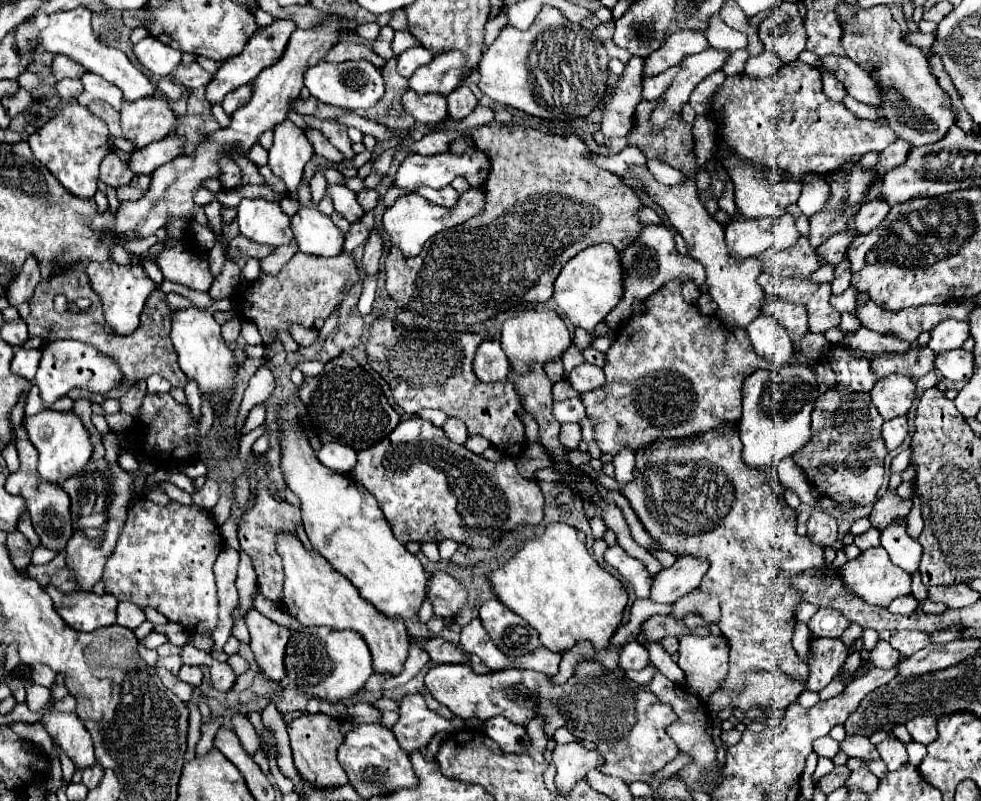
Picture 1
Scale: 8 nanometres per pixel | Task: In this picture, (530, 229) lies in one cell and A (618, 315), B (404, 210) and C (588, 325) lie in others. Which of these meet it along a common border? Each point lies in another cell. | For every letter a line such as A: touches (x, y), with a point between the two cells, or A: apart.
A: touches (634, 241)
B: touches (442, 230)
C: touches (575, 255)

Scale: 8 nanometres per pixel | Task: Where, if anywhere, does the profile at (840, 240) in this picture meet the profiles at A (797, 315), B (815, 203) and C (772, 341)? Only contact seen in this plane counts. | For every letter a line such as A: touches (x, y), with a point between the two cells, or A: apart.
A: apart
B: apart
C: apart

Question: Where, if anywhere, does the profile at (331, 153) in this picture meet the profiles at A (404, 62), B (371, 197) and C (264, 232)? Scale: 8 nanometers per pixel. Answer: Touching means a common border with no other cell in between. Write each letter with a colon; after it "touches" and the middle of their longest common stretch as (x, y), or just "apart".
A: apart
B: apart
C: apart

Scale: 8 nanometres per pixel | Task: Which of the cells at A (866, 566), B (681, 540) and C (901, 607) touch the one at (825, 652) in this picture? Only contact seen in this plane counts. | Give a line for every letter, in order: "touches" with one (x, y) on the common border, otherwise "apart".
A: apart
B: touches (808, 671)
C: apart

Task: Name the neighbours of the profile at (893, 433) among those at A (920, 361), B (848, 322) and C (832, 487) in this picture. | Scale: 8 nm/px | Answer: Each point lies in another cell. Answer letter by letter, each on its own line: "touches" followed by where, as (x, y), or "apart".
A: apart
B: apart
C: touches (882, 438)

